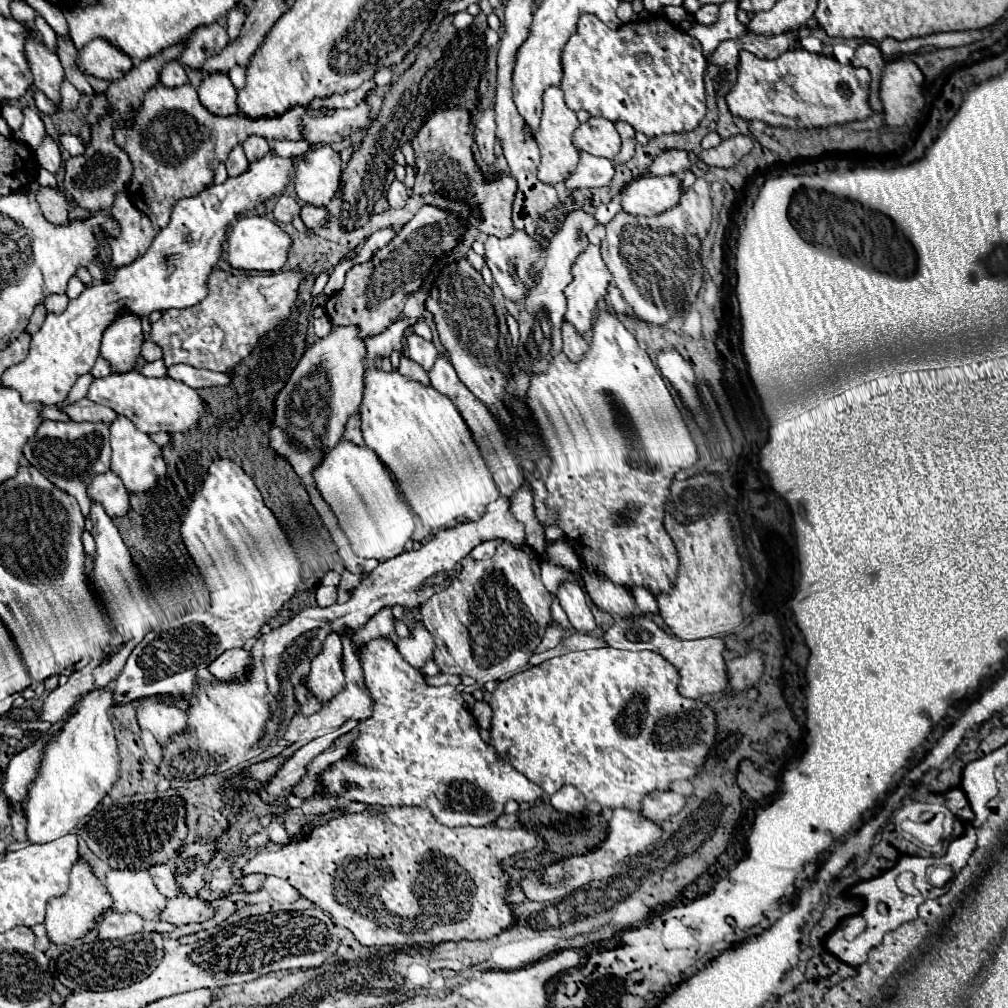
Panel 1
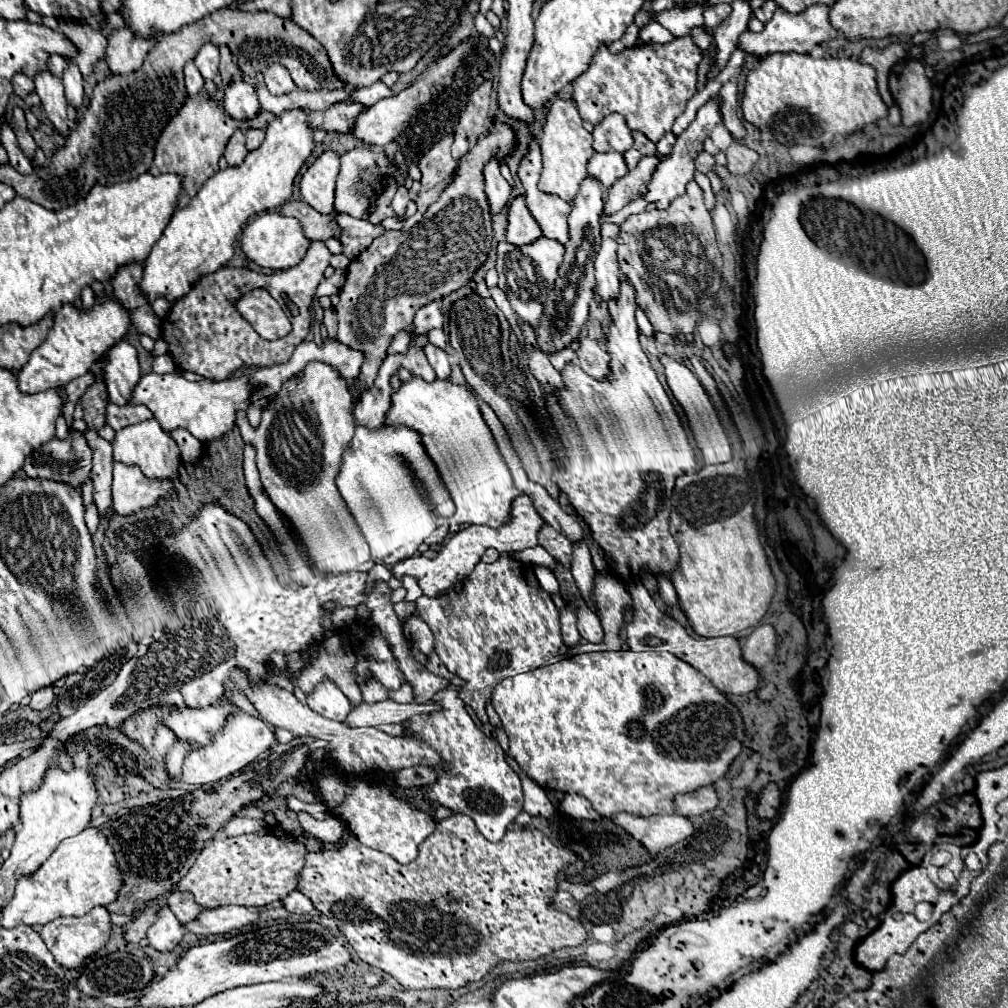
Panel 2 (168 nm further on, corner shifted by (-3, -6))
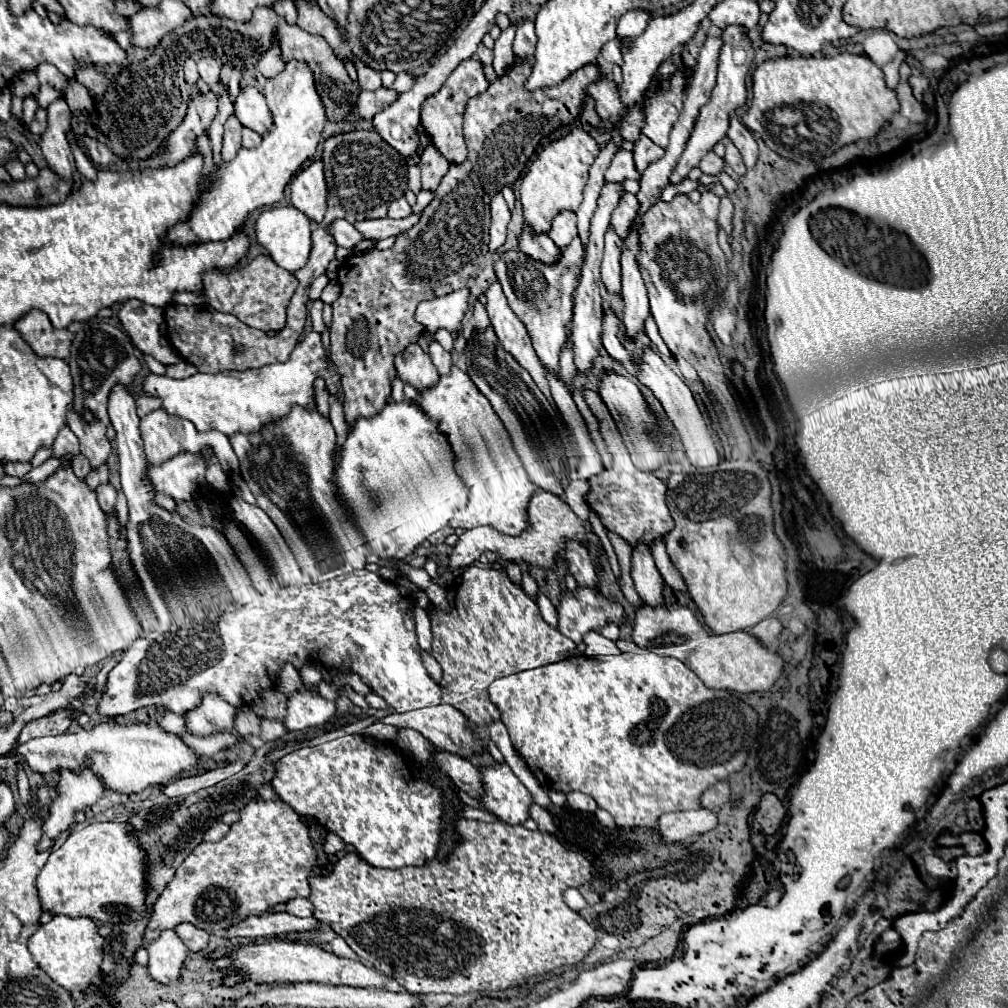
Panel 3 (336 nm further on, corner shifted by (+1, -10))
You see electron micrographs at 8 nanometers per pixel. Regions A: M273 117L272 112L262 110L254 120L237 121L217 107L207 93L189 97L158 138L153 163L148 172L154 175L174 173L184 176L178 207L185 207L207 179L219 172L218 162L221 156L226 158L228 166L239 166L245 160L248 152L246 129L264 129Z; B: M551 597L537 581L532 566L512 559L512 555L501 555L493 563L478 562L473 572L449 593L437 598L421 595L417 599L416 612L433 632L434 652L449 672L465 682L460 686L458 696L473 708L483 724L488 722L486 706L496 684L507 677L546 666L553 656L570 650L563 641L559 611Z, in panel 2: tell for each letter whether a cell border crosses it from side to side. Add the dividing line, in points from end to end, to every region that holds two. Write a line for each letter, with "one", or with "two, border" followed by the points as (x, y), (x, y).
A: two, border (245, 129), (241, 126), (232, 133), (224, 147), (224, 155)
B: one

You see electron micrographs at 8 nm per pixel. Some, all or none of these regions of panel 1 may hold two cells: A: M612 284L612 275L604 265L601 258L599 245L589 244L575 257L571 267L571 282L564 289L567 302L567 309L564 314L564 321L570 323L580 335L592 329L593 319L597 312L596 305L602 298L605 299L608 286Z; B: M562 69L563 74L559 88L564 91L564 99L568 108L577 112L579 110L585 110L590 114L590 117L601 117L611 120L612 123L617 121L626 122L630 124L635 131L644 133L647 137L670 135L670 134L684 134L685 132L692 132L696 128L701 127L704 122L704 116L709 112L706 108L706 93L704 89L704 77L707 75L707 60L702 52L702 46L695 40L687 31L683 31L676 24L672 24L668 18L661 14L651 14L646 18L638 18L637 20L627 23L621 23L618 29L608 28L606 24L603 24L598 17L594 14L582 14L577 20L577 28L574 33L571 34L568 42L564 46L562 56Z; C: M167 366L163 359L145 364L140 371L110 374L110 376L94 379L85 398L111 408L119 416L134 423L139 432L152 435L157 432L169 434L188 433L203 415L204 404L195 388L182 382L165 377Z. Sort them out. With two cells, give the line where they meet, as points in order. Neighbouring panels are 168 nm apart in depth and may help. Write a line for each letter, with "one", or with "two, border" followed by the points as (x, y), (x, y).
A: one
B: one
C: two, border (138, 373), (146, 377), (164, 377)

